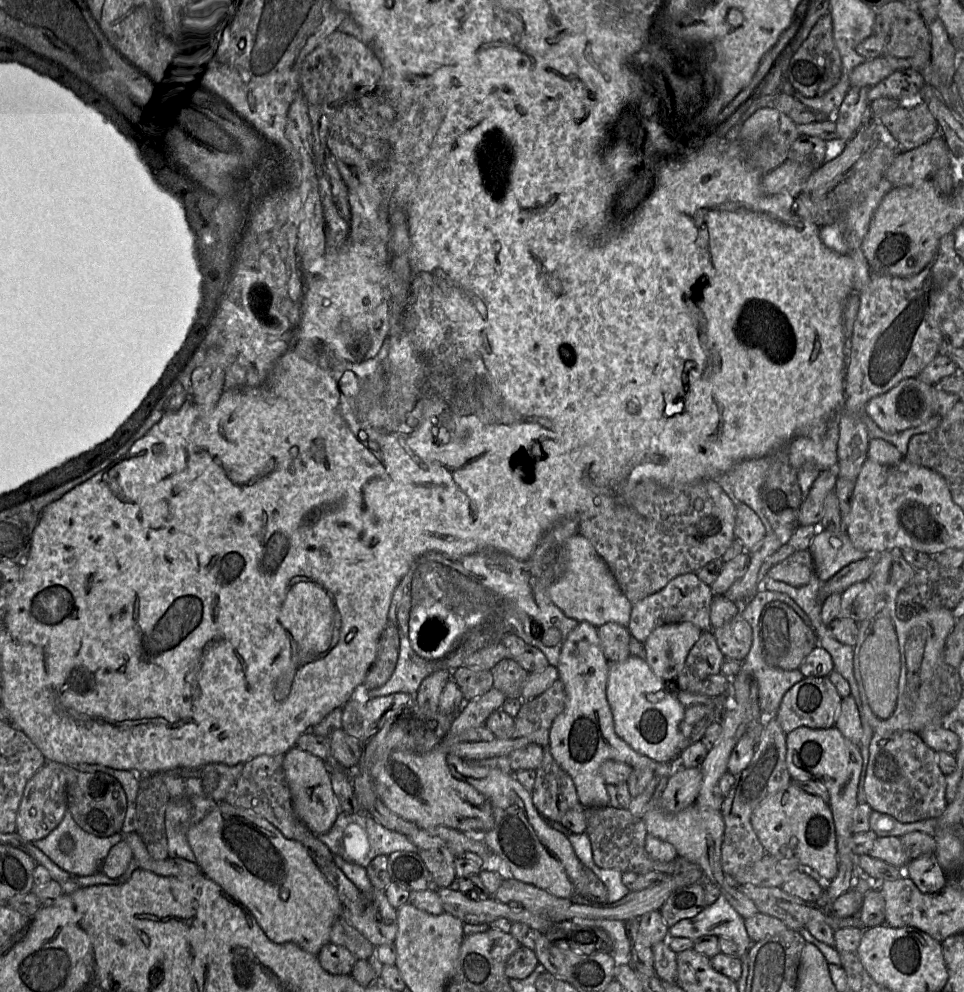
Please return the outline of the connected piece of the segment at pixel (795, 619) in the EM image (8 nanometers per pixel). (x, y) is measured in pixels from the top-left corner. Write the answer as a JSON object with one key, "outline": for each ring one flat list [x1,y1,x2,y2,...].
{"outline":[[783,602,767,604,759,620,760,652,771,667,785,671,799,669,808,654,818,646,816,633,810,622,805,622,791,607]]}

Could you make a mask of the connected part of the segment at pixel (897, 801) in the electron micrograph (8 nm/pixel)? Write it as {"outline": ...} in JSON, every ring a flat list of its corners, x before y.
{"outline":[[902,730,874,734,869,747,869,760,864,784,866,802,873,811,887,814,901,823,938,818,948,806,945,777,937,763,937,752,927,746,918,733]]}

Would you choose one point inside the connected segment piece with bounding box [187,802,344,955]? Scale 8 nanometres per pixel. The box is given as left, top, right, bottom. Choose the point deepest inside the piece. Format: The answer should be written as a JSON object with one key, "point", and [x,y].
{"point":[276,878]}

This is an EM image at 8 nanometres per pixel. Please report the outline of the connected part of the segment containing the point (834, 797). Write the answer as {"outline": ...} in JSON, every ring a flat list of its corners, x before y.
{"outline":[[834,726,828,729,799,727,787,734,786,764,792,780,812,780,823,784,829,793,829,806,834,819,838,852,838,872,826,885,828,908,831,902,849,891,854,884,856,859,851,849,852,818,858,806,857,793,863,758,859,745,846,739]]}

